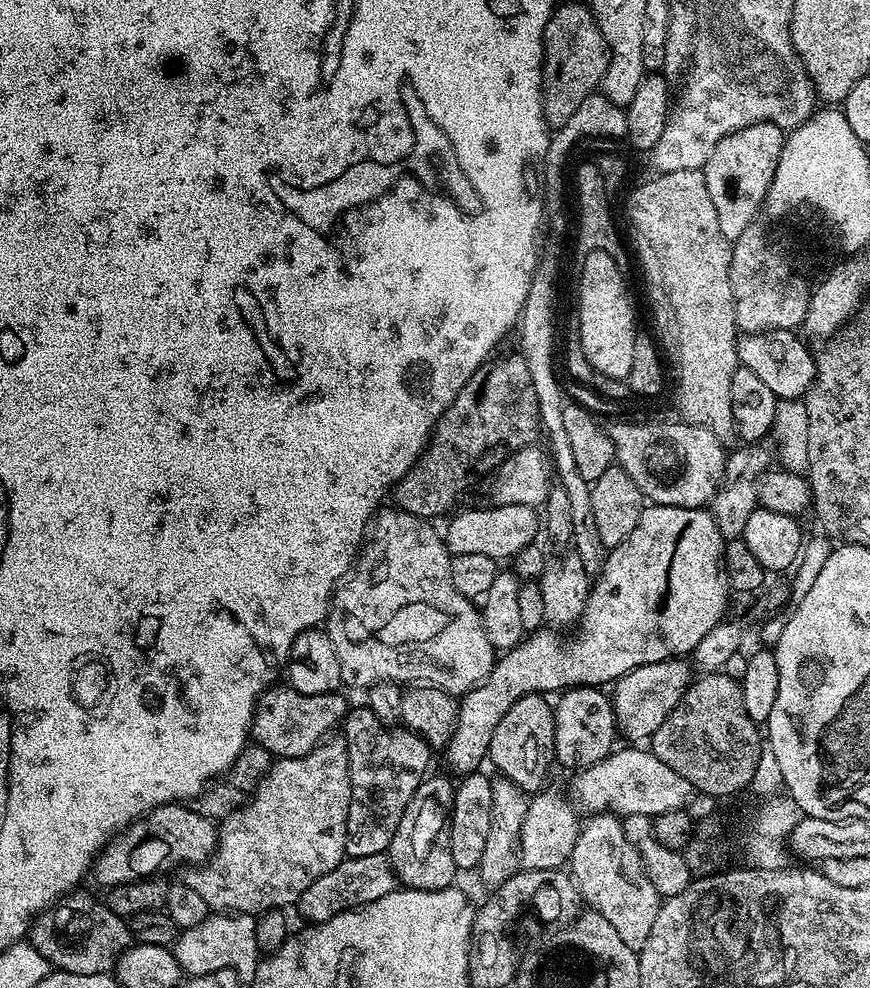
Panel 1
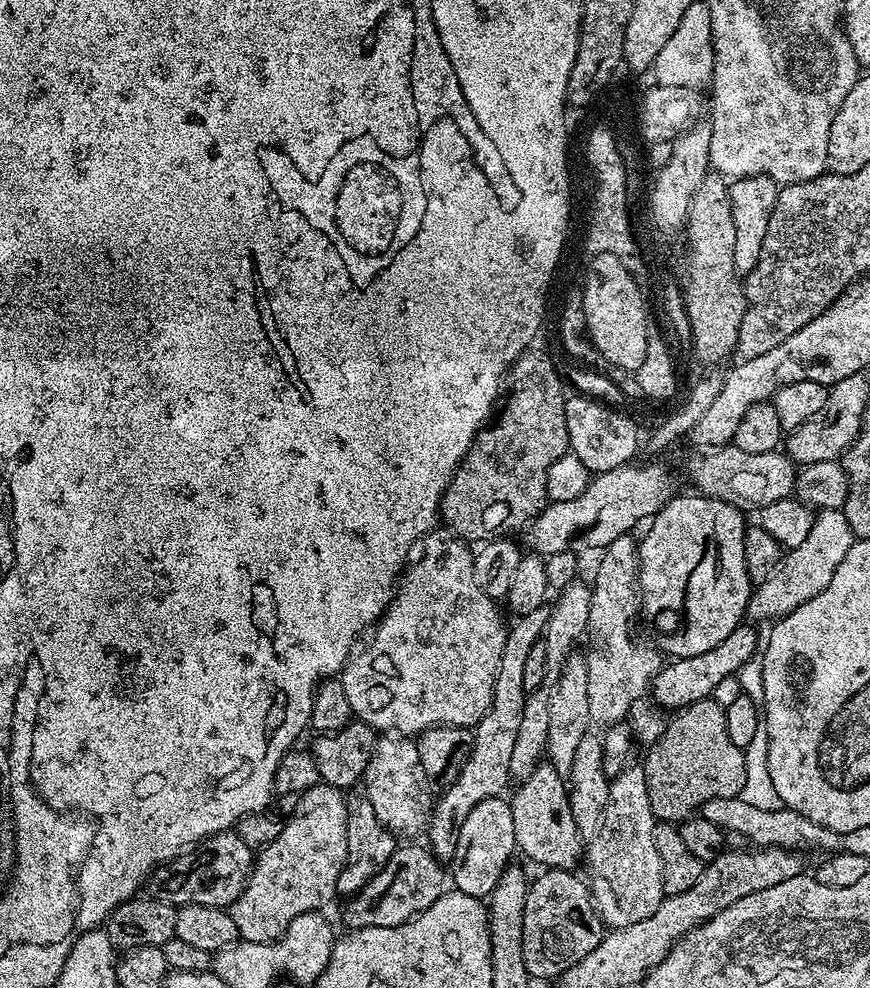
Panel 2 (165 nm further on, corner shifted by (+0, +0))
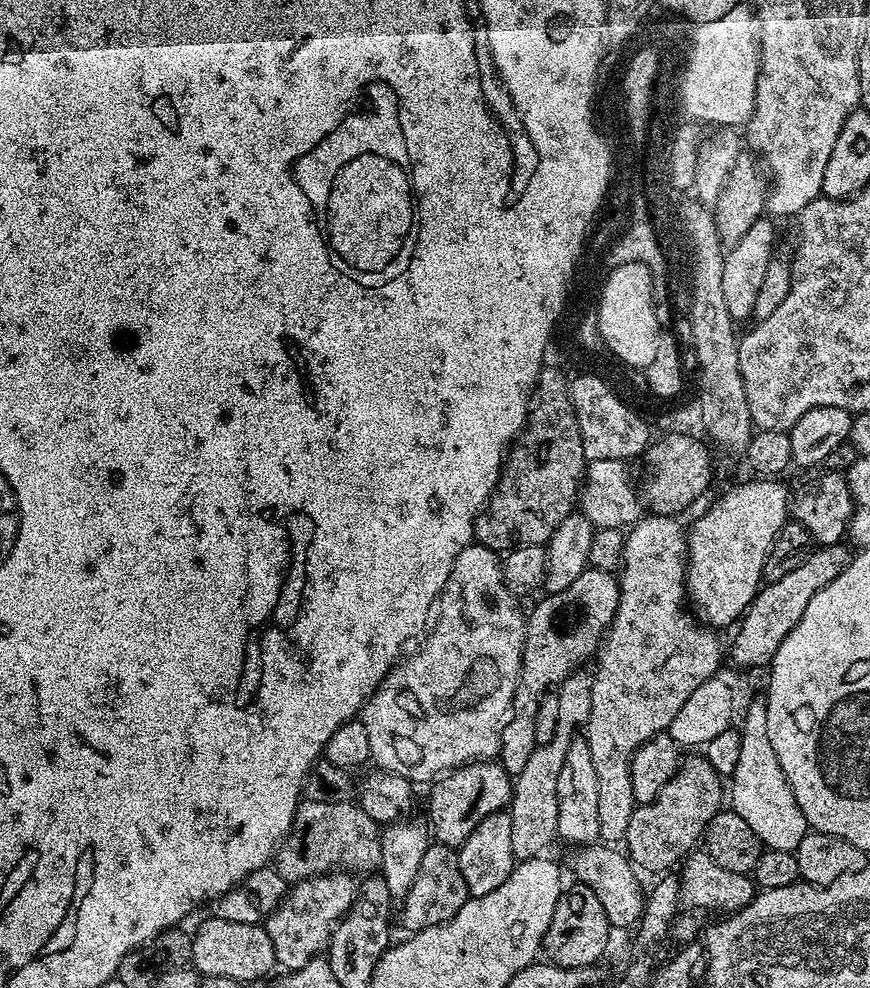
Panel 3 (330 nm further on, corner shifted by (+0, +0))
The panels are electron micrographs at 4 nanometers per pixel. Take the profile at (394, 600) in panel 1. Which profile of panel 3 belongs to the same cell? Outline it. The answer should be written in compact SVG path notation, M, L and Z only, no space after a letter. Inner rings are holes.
M470 543L460 551L458 558L454 558L454 566L450 570L450 578L446 578L446 586L440 592L438 612L440 621L431 625L430 631L423 637L424 648L420 648L412 657L401 659L384 677L384 681L376 687L371 698L364 702L362 719L366 726L366 738L370 738L370 757L376 760L375 767L393 777L401 776L411 780L413 785L427 785L437 778L449 773L454 768L461 768L463 764L473 762L488 762L499 757L502 730L506 730L506 722L512 717L512 703L516 687L520 681L520 667L522 666L522 650L524 649L524 626L526 623L525 609L520 609L521 601L513 596L512 591L504 584L504 569L502 560L495 552L478 543Z

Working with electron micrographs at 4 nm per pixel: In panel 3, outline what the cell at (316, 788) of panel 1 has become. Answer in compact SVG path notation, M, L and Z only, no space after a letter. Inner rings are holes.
M348 874L312 876L289 887L280 907L274 909L262 924L274 944L276 962L281 969L306 966L306 962L317 959L327 949L336 921L350 910L357 887L357 881Z

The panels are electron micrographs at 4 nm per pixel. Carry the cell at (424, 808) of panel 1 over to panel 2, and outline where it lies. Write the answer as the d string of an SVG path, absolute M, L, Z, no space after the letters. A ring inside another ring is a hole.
M547 607L530 610L530 614L516 616L513 624L511 621L507 625L506 646L502 646L502 662L498 662L498 674L494 678L492 704L474 726L472 754L455 782L443 789L444 797L435 801L432 815L428 817L426 844L432 855L441 862L451 861L458 842L458 830L462 822L466 822L466 814L470 814L470 810L474 810L474 806L486 798L503 797L504 787L510 784L510 757L514 742L518 739L518 726L526 714L522 669L526 666L526 654L530 654L531 647L541 643L548 614Z

